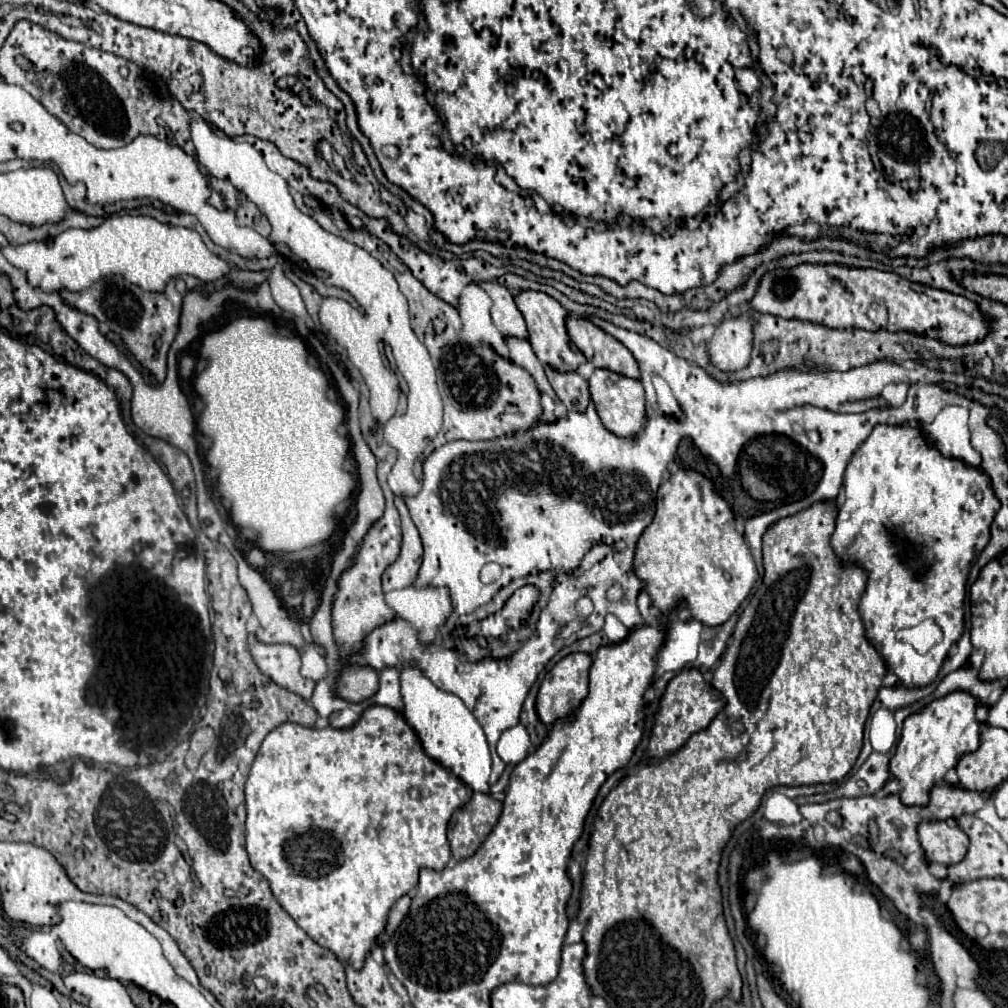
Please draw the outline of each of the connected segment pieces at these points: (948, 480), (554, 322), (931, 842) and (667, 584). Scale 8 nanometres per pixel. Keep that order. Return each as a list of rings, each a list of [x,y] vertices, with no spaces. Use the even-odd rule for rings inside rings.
[[[877,424],[853,454],[845,470],[843,488],[845,504],[839,508],[831,546],[843,562],[859,564],[869,572],[867,590],[859,604],[865,634],[895,670],[903,686],[925,686],[935,680],[951,644],[961,638],[965,628],[963,600],[969,570],[989,542],[989,526],[1001,502],[991,488],[989,474],[981,468],[969,466],[961,458],[943,456],[931,442],[927,442],[919,424]],[[927,618],[933,618],[941,626],[943,640],[921,656],[913,646],[897,640],[895,634],[897,630],[915,626]]]
[[[521,290],[515,294],[515,304],[519,306],[519,312],[525,318],[533,352],[543,364],[549,364],[561,372],[567,372],[567,370],[575,370],[579,362],[585,362],[585,356],[579,352],[579,348],[565,334],[567,310],[555,298],[551,298],[545,292],[537,292],[537,290]]]
[[[923,820],[917,826],[917,832],[929,862],[949,866],[963,860],[969,838],[959,826],[949,826],[943,820]]]
[[[681,466],[681,470],[671,474],[671,478],[659,486],[653,522],[643,530],[637,542],[635,574],[645,582],[645,588],[659,610],[667,614],[671,608],[677,608],[679,600],[685,600],[691,618],[709,626],[723,624],[749,596],[757,580],[755,560],[745,538],[735,528],[735,518],[727,500],[715,490],[707,476],[685,466]]]

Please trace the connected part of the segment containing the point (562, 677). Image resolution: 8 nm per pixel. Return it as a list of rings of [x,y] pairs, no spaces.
[[[573,652],[559,660],[541,682],[539,694],[537,694],[537,714],[545,724],[553,724],[555,720],[571,714],[579,702],[587,696],[589,686],[589,668],[591,668],[591,656],[587,652]]]

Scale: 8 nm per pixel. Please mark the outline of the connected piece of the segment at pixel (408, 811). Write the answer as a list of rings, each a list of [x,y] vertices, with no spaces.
[[[369,706],[361,718],[351,728],[307,728],[297,722],[285,722],[271,730],[263,744],[259,746],[259,752],[255,756],[255,762],[251,766],[247,784],[245,784],[245,806],[247,806],[247,828],[245,828],[245,840],[247,840],[247,854],[251,860],[251,866],[263,874],[269,880],[271,892],[283,906],[283,910],[301,926],[319,946],[329,948],[339,960],[349,962],[351,966],[359,968],[363,966],[363,958],[371,952],[375,946],[377,936],[385,930],[385,920],[389,908],[405,896],[409,890],[415,888],[417,872],[427,866],[433,870],[443,870],[447,862],[451,860],[451,848],[447,840],[447,824],[451,814],[463,806],[471,798],[471,788],[465,786],[451,770],[429,758],[415,734],[415,730],[409,726],[405,716],[389,706]]]

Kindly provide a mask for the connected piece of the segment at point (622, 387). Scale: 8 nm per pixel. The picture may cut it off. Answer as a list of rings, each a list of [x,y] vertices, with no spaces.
[[[595,368],[593,376],[589,378],[589,392],[591,400],[595,404],[595,410],[607,430],[611,430],[617,436],[635,436],[641,430],[643,416],[647,412],[645,406],[645,392],[639,380],[627,378],[623,374],[617,374],[607,368]]]

